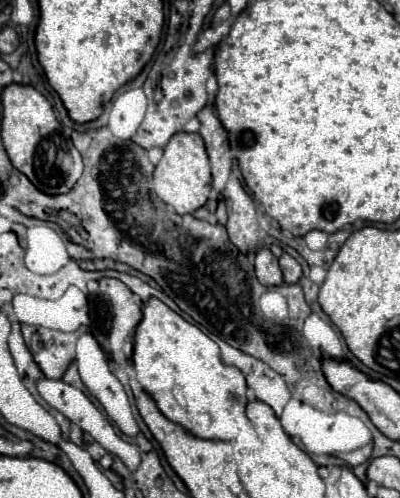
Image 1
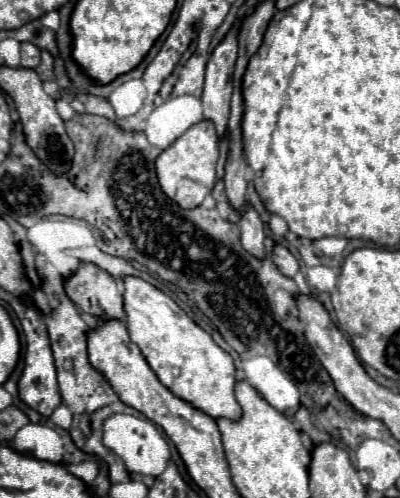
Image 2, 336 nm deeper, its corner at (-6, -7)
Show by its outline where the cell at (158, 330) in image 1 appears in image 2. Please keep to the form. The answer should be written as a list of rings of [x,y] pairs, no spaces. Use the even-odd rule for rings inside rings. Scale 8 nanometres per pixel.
[[[125,276],[123,278],[123,308],[131,340],[157,374],[157,378],[179,398],[191,402],[211,418],[239,420],[241,406],[235,400],[235,366],[233,358],[221,350],[213,338],[197,326],[167,294],[153,284]]]

